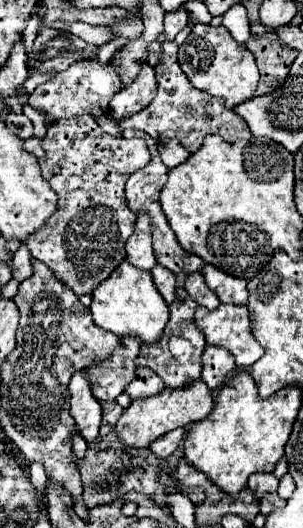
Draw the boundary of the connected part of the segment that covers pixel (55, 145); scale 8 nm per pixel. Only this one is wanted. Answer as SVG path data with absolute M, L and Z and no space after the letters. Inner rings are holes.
M90 115L48 125L42 149L46 155L38 163L42 177L58 195L58 209L44 227L26 239L26 247L34 259L48 265L54 277L80 297L92 293L126 259L124 245L134 233L136 217L126 207L124 185L132 173L148 165L150 153L144 139L112 137ZM56 165L62 173L50 177L50 169Z

